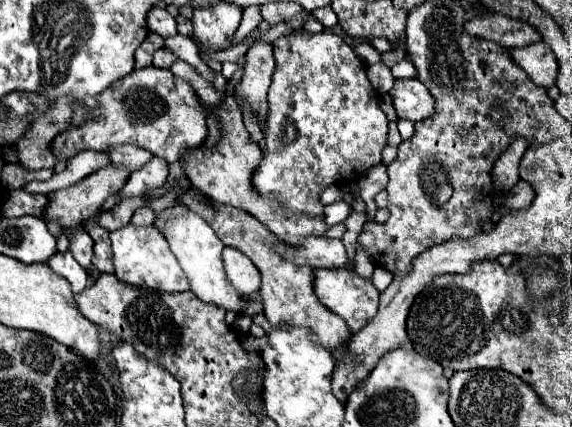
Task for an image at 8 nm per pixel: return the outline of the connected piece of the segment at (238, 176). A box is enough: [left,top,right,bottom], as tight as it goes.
[183,88,329,245]

